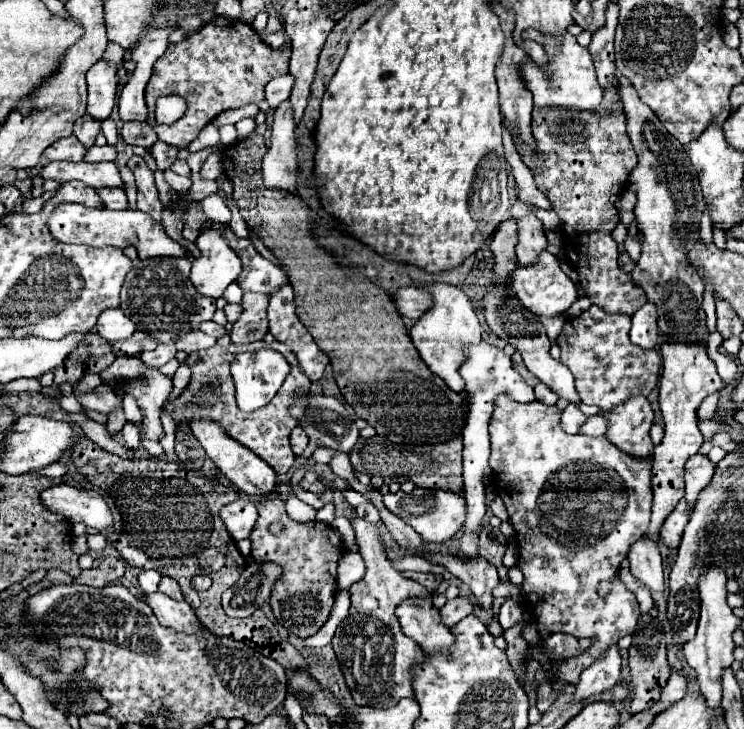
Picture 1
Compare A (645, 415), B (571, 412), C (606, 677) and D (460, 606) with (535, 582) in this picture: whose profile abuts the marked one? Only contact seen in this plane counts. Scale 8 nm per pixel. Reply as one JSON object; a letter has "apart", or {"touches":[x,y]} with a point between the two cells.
{"A":{"touches":[624,451]},"B":{"touches":[563,428]},"C":{"touches":[593,662]},"D":"apart"}

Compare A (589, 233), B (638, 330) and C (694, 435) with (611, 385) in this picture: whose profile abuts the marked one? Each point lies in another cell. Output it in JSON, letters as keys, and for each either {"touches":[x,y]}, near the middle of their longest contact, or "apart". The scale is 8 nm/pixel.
{"A":{"touches":[611,312]},"B":{"touches":[633,342]},"C":{"touches":[660,367]}}

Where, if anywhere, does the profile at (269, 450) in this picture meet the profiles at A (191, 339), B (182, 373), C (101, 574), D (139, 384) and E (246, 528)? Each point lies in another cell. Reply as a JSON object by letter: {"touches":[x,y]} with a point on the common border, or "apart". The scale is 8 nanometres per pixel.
{"A":{"touches":[202,349]},"B":{"touches":[188,381]},"C":"apart","D":{"touches":[161,406]},"E":"apart"}

